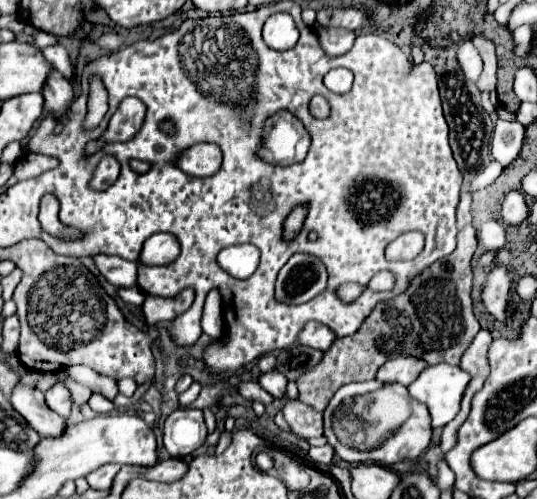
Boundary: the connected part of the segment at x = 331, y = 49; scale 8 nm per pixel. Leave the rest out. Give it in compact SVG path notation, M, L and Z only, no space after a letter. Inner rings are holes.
M319 23L313 25L319 45L323 47L323 51L331 57L339 57L343 53L347 53L353 47L355 41L355 33L349 29L339 29L339 27L321 27Z

